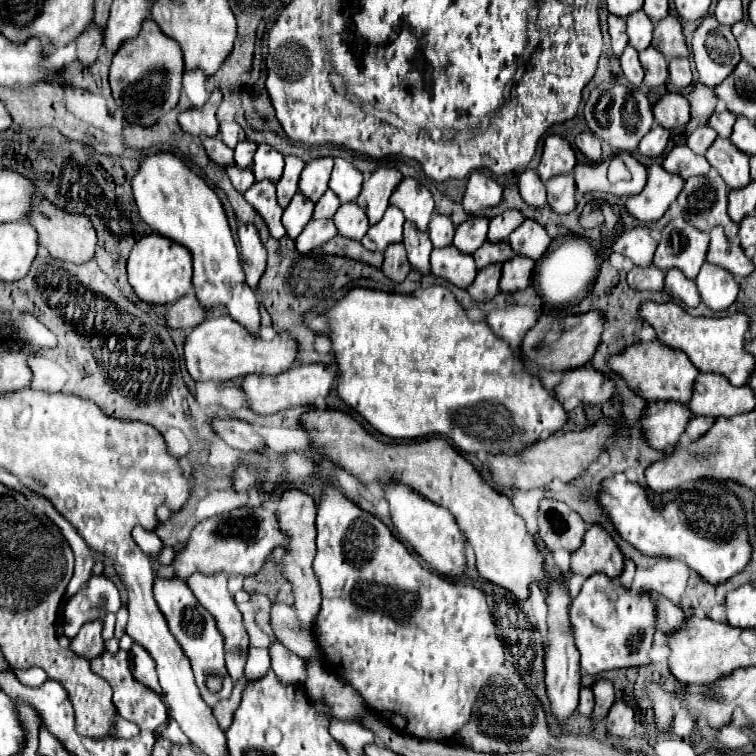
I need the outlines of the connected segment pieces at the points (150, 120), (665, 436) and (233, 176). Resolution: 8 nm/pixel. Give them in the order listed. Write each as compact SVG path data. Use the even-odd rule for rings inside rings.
M146 18L136 38L126 40L110 64L110 88L116 104L122 108L128 122L152 126L160 116L168 114L180 98L184 76L184 60L180 46L170 36L160 32L160 26Z
M652 402L640 420L644 436L656 450L676 446L694 414L680 402Z
M232 164L232 166L226 168L226 172L228 172L228 176L230 176L230 180L232 180L232 184L234 184L234 188L238 192L246 192L256 182L252 172L250 172L250 168L236 168Z

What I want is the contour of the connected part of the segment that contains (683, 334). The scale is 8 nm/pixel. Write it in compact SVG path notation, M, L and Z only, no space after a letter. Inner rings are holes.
M644 302L640 316L656 328L658 340L670 348L684 350L700 372L718 372L726 376L734 386L748 382L754 368L754 356L744 348L744 334L750 330L750 316L736 312L732 316L692 316L676 302Z

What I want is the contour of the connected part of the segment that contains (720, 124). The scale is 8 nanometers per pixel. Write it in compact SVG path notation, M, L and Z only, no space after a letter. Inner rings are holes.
M718 108L714 114L712 114L712 118L708 120L708 126L712 126L716 132L718 132L718 136L722 136L722 138L730 138L730 134L732 134L732 124L736 122L736 116L732 116L732 112L728 112L726 108Z

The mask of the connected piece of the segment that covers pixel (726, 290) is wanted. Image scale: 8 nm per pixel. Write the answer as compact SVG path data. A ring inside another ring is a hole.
M706 262L700 274L696 276L696 284L702 302L708 304L712 310L728 308L736 300L740 288L740 284L730 272L724 272L724 268L716 268L716 264L706 264Z

